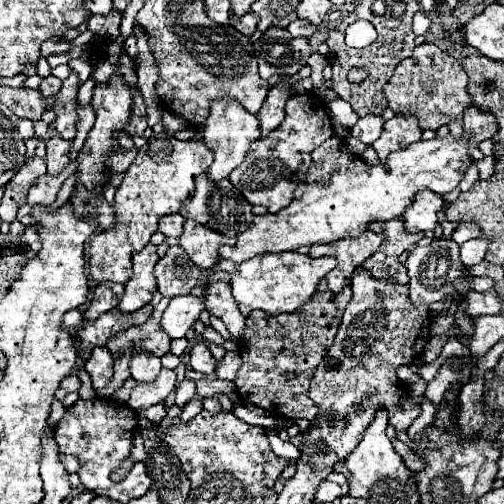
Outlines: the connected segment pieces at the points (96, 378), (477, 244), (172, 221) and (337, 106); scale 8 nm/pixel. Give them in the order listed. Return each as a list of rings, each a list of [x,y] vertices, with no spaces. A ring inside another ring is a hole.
[[[105,346],[95,348],[91,358],[85,362],[85,370],[91,376],[93,388],[95,390],[103,388],[113,376],[113,356],[111,356],[111,352]]]
[[[487,238],[467,240],[467,242],[461,246],[461,262],[463,262],[465,266],[475,266],[475,264],[479,264],[479,262],[485,258],[487,246],[489,246],[489,240],[487,240]]]
[[[169,214],[169,216],[163,216],[159,220],[159,232],[163,232],[165,236],[173,236],[173,238],[179,238],[181,232],[183,232],[183,222],[185,218],[181,214]]]
[[[341,98],[331,100],[331,102],[327,104],[327,108],[329,108],[331,120],[335,120],[337,124],[341,124],[341,126],[345,126],[345,128],[353,128],[355,122],[359,120],[359,116],[353,112],[353,108],[351,108],[345,100],[341,100]]]

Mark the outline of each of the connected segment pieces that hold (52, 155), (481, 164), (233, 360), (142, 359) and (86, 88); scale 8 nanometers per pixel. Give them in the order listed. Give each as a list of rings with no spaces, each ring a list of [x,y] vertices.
[[[53,136],[51,140],[47,140],[47,156],[45,156],[45,164],[47,164],[47,174],[51,176],[59,176],[63,168],[67,168],[67,164],[71,162],[67,158],[67,152],[71,148],[69,140],[63,140],[59,136]]]
[[[485,156],[483,159],[474,161],[476,164],[481,180],[488,180],[495,170],[495,158],[493,156]]]
[[[227,352],[227,356],[217,362],[215,372],[217,372],[217,376],[219,376],[221,380],[235,380],[239,366],[241,366],[241,356],[239,356],[239,352]]]
[[[133,346],[129,370],[137,382],[151,382],[157,378],[157,372],[161,370],[161,362],[155,354],[151,354],[147,350],[139,350],[137,346]]]
[[[89,78],[85,84],[83,84],[78,90],[78,100],[81,105],[87,105],[92,100],[92,90],[95,86],[95,82],[92,78]]]

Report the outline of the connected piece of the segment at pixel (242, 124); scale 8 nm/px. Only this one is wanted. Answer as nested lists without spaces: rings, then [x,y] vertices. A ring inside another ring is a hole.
[[[233,98],[215,100],[211,104],[211,114],[203,126],[203,142],[215,154],[215,160],[213,160],[207,176],[213,182],[227,178],[237,166],[241,166],[241,162],[249,150],[249,144],[257,138],[261,138],[261,128],[259,128],[259,120],[255,114],[241,108],[241,104],[237,104],[237,100],[233,100]]]

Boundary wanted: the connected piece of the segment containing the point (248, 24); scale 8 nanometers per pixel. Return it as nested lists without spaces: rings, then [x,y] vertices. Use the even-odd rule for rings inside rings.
[[[247,12],[241,18],[239,16],[231,16],[231,26],[237,28],[245,36],[253,36],[253,32],[257,30],[257,24],[259,24],[259,16],[253,14],[253,12]]]

